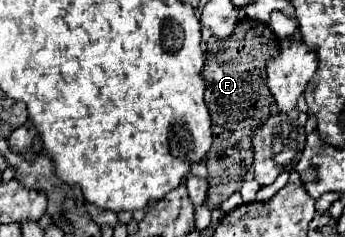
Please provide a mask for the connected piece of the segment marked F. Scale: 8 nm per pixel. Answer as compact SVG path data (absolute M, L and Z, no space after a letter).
M245 17L237 23L233 35L229 37L233 41L227 41L227 45L221 45L215 53L207 53L203 69L203 77L207 81L205 105L211 115L215 137L211 149L205 155L205 163L209 169L209 191L205 207L211 211L217 209L235 191L231 183L243 181L253 165L251 135L259 127L259 123L265 123L273 107L273 95L265 81L265 63L279 53L277 35L263 21Z

